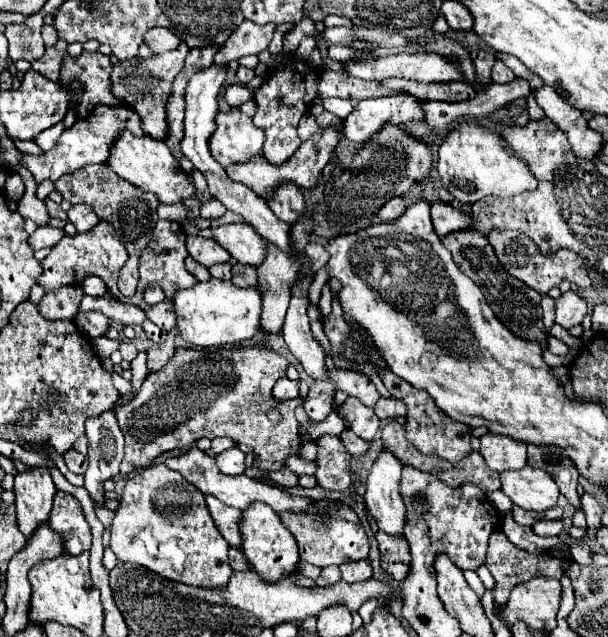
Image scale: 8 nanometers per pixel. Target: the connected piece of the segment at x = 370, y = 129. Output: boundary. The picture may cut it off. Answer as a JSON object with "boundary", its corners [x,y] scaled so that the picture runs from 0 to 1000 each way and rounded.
{"boundary":[[[653,144],[623,157],[587,160],[564,192],[564,214],[577,223],[607,223],[633,195],[669,195],[699,188],[699,157]]]}

